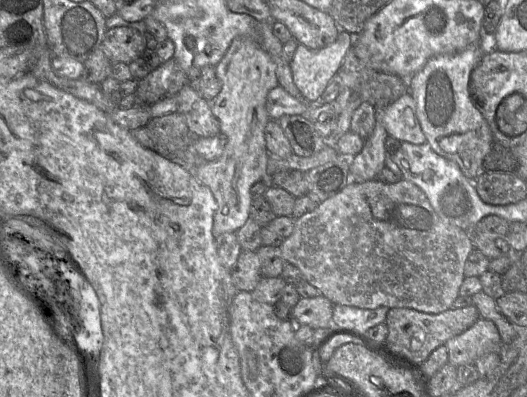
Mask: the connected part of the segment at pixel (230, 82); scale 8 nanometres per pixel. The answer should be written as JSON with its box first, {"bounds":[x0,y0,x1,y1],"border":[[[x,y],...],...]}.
{"bounds":[193,36,279,238],"border":[[[239,36],[236,37],[229,49],[227,50],[226,54],[222,58],[222,60],[215,66],[215,72],[217,75],[217,78],[219,79],[221,83],[221,91],[217,95],[217,97],[213,100],[212,102],[212,112],[214,116],[218,119],[219,124],[220,124],[220,134],[224,135],[227,139],[227,143],[224,149],[223,154],[216,160],[214,161],[206,161],[206,162],[200,162],[195,169],[193,170],[193,173],[197,180],[202,183],[203,185],[207,186],[210,188],[216,202],[217,202],[217,210],[214,214],[214,222],[213,222],[213,235],[215,238],[219,237],[223,233],[227,232],[236,232],[239,230],[248,220],[250,216],[250,207],[252,203],[252,195],[250,193],[251,187],[258,181],[264,180],[268,178],[267,175],[267,164],[268,164],[268,158],[269,158],[269,153],[267,151],[266,147],[266,141],[265,141],[265,127],[267,123],[270,121],[270,117],[268,115],[268,112],[266,110],[266,101],[267,101],[267,96],[270,90],[275,88],[276,86],[279,85],[277,76],[276,76],[276,65],[271,59],[270,55],[263,49],[261,46],[261,43],[259,40],[254,40],[250,37],[246,36]]]}

